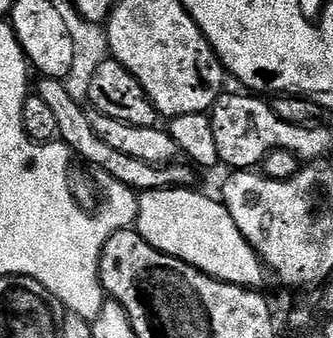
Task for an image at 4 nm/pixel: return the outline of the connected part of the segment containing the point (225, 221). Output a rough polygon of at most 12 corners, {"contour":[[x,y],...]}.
{"contour":[[148,189],[136,231],[218,281],[268,270],[221,200]]}

